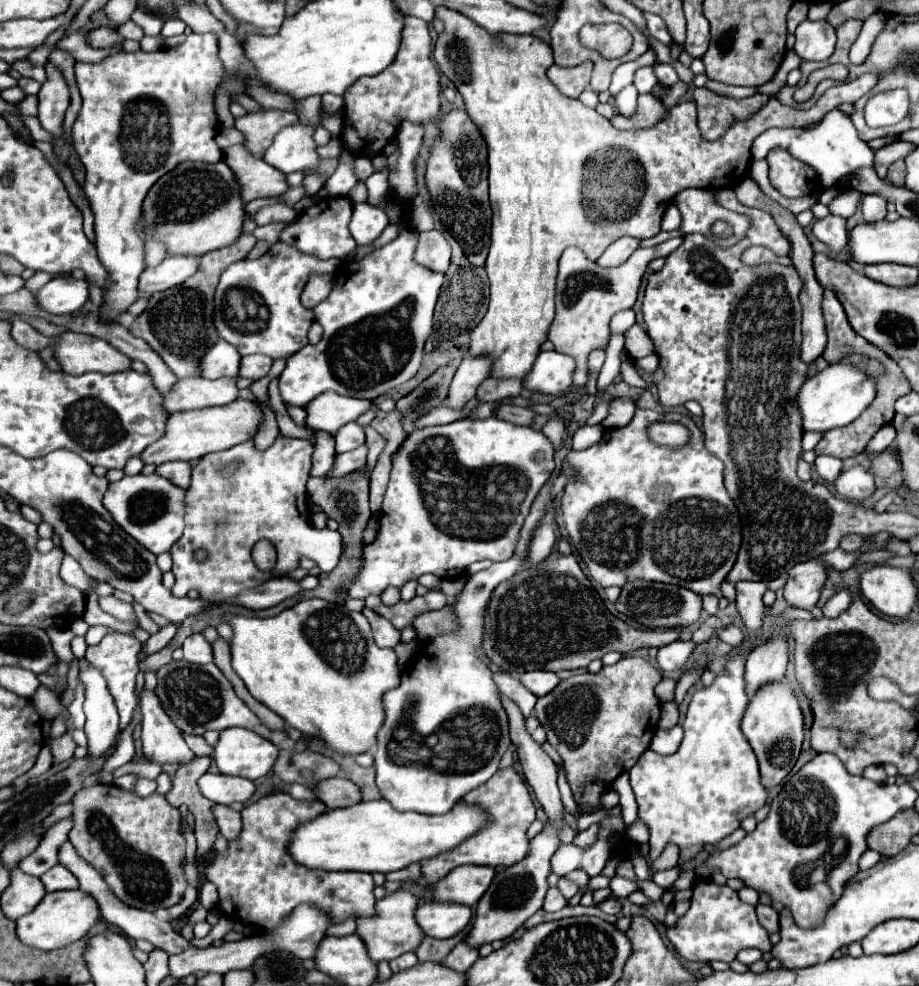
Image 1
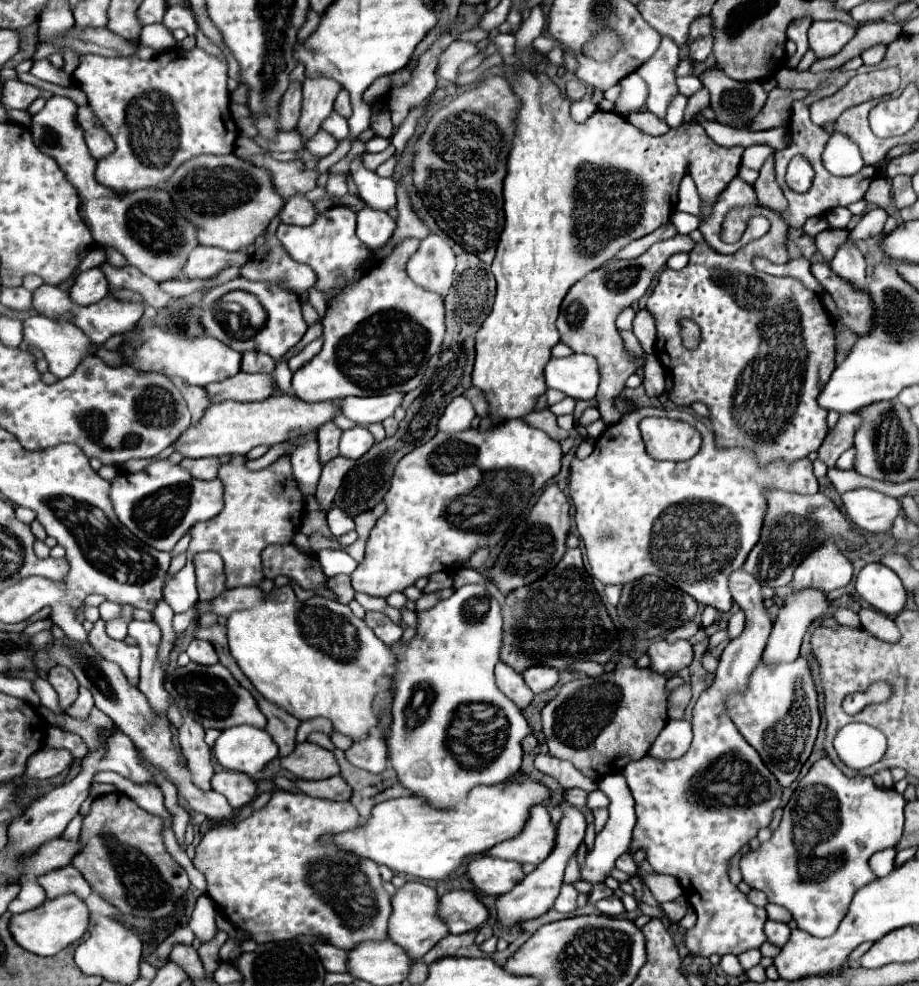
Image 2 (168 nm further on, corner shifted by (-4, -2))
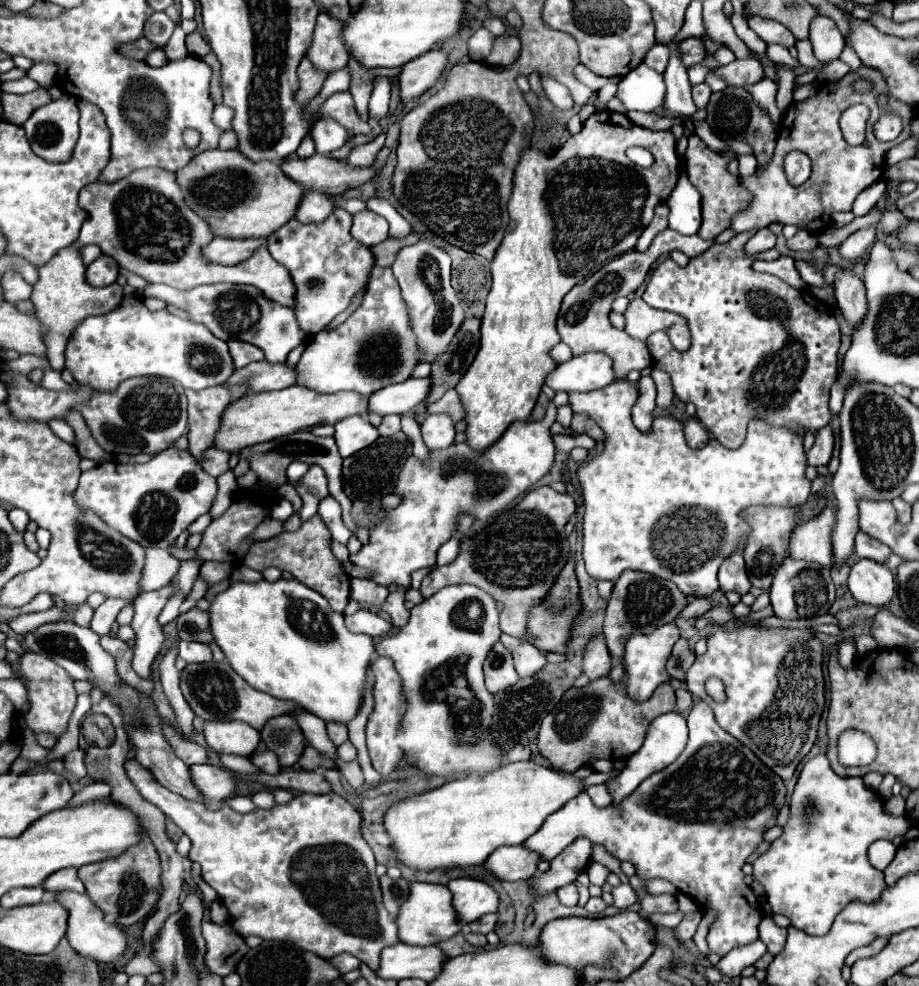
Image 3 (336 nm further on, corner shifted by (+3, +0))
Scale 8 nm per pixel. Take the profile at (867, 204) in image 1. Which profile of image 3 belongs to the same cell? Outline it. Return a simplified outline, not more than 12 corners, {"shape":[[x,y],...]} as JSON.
{"shape":[[875,227],[851,233],[837,249],[857,261],[875,241]]}

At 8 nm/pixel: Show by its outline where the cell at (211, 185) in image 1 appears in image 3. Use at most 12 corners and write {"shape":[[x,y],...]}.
{"shape":[[237,149],[177,173],[221,237],[269,237],[307,193]]}

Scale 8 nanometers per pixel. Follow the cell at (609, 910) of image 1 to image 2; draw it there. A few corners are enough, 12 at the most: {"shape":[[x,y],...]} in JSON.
{"shape":[[616,895],[598,901],[600,913],[618,917],[624,905]]}

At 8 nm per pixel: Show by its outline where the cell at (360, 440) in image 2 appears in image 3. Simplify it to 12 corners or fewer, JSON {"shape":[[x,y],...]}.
{"shape":[[361,415],[335,423],[341,457],[375,443],[379,431]]}

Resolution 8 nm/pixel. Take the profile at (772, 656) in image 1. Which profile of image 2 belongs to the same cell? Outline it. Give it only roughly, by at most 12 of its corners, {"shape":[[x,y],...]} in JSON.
{"shape":[[790,593],[760,663],[790,663],[808,625],[828,615],[826,595]]}

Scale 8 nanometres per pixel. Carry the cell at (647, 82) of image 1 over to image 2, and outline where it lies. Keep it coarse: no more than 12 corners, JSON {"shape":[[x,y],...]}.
{"shape":[[670,37],[636,71],[648,85],[646,109],[666,115],[678,93],[678,45]]}

